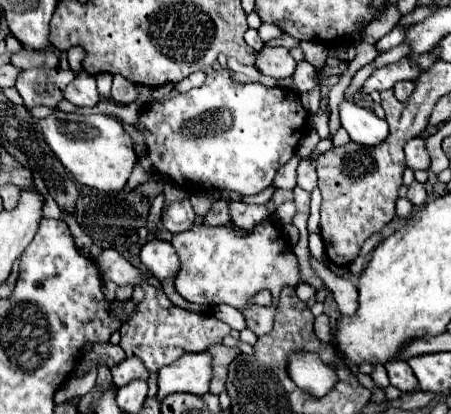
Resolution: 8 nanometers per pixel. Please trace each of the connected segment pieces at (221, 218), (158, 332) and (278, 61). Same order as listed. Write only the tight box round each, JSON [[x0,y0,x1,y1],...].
[[204,199,230,225],[120,273,230,373],[258,47,296,79]]

